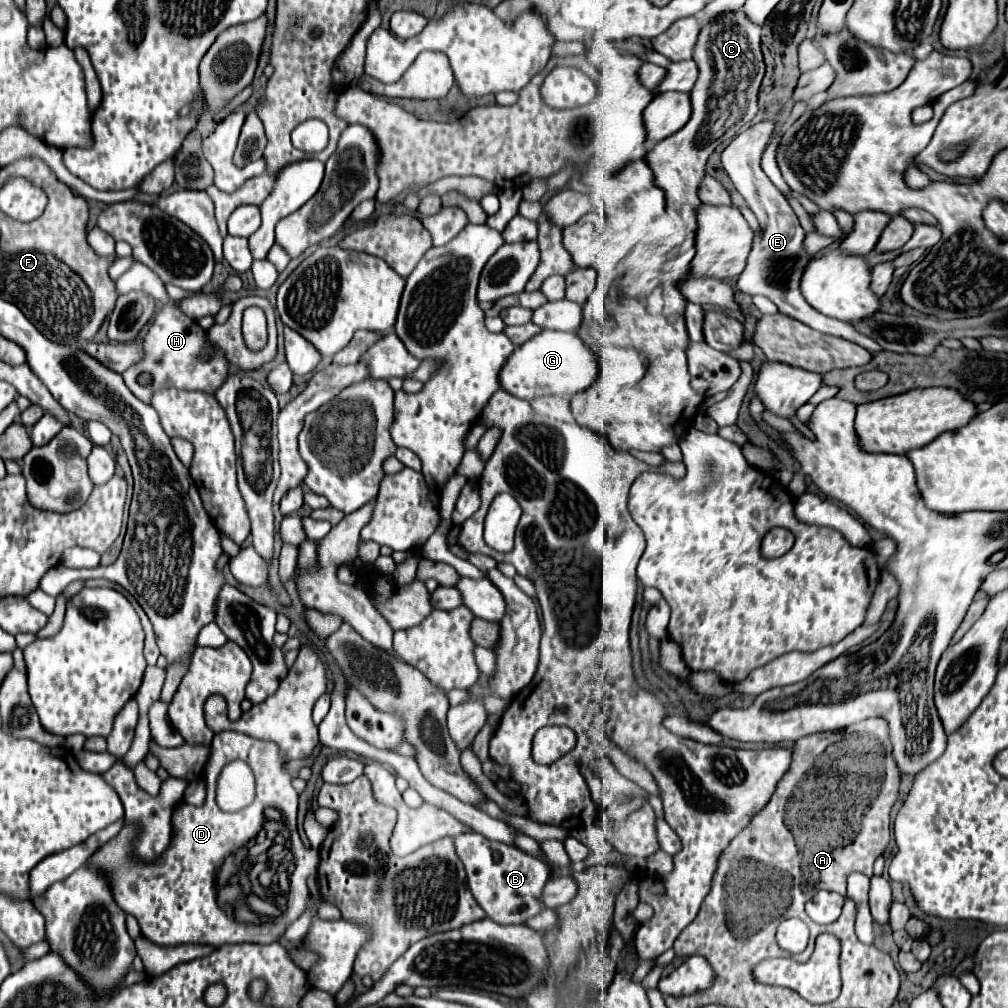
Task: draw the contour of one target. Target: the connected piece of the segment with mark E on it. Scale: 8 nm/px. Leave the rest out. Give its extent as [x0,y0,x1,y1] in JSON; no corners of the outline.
[721,121,883,355]

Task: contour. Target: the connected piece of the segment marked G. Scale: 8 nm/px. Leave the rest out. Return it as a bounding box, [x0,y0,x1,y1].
[501,329,599,399]

